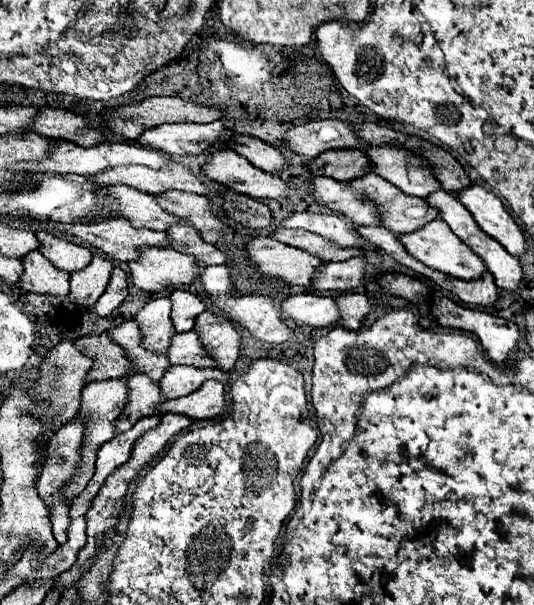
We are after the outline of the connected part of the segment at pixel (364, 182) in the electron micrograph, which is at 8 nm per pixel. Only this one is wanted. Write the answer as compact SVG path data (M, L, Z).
M368 172L366 176L352 180L350 184L368 200L376 202L382 214L382 226L396 234L414 232L424 224L440 218L438 210L434 210L424 198L404 194L374 172Z

